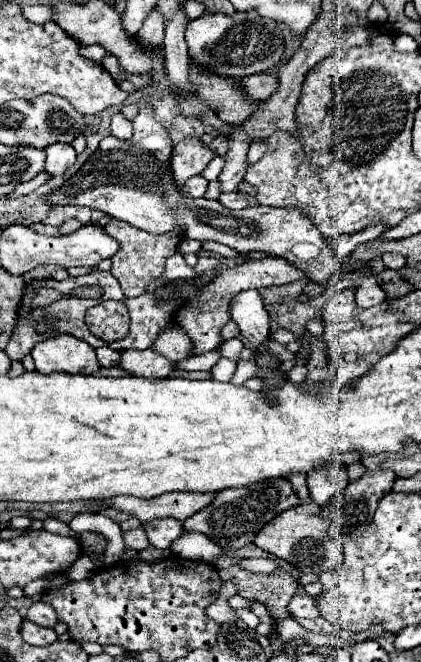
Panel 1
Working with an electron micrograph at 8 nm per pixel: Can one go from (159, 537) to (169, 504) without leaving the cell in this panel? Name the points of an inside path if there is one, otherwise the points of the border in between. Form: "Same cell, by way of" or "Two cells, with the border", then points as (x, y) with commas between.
Two cells, with the border (142, 524), (149, 523), (151, 520), (163, 518), (172, 518), (182, 523)

